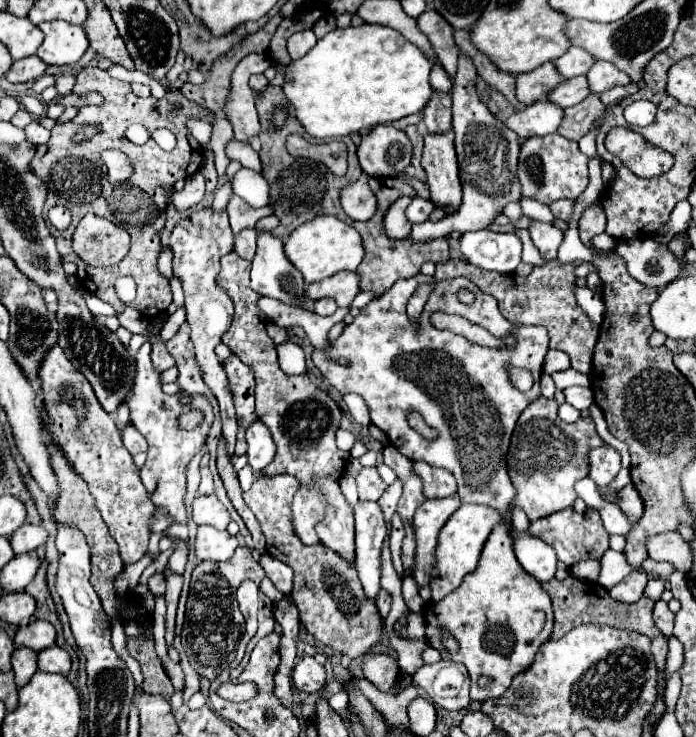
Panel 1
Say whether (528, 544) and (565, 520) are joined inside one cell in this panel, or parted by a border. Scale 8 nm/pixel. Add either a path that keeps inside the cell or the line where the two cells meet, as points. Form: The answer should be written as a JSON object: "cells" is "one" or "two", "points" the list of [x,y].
{"cells":"two","points":[[531,522],[529,526],[530,533],[552,545],[559,560]]}

